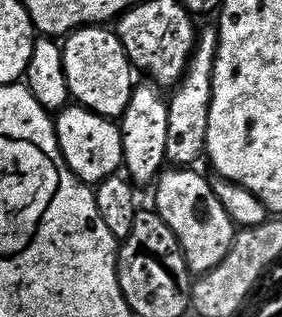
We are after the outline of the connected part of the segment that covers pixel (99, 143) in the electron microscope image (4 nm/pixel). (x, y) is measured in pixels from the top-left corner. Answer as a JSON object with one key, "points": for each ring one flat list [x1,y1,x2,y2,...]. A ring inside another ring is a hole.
{"points":[[70,105,56,116,57,144,71,173,86,185,96,185,122,170,124,157,120,126,80,105]]}

